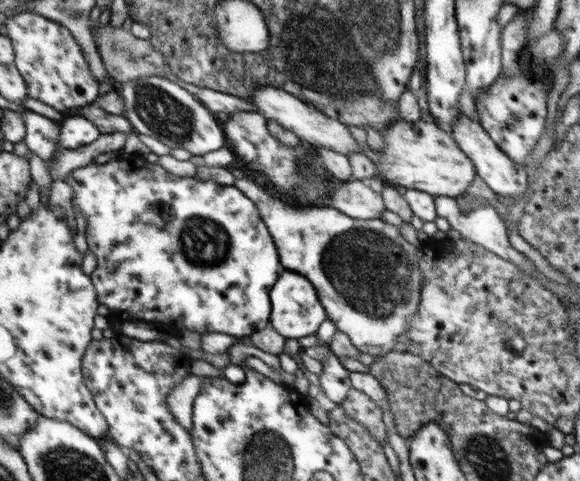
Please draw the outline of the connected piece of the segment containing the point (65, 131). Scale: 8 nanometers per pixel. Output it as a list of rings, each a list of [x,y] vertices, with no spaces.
[[[79,115],[65,117],[61,121],[60,130],[61,147],[69,150],[92,145],[93,142],[100,139],[99,134],[101,134],[96,123]]]

